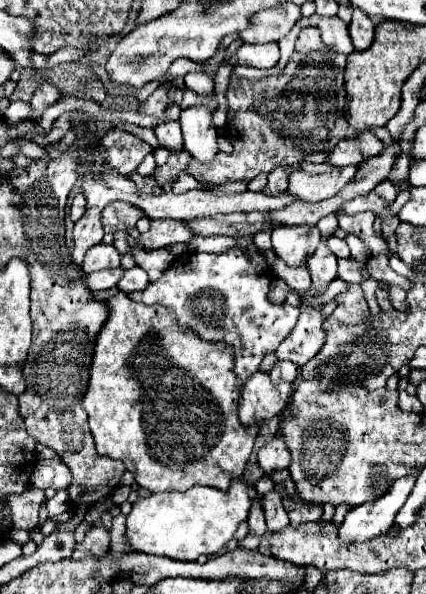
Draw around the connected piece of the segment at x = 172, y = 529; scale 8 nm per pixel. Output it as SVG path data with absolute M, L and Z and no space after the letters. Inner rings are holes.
M237 479L229 491L193 485L187 491L167 491L137 499L127 515L127 545L133 551L179 561L197 561L199 555L215 555L229 539L233 539L239 523L247 519L253 495L255 489Z

